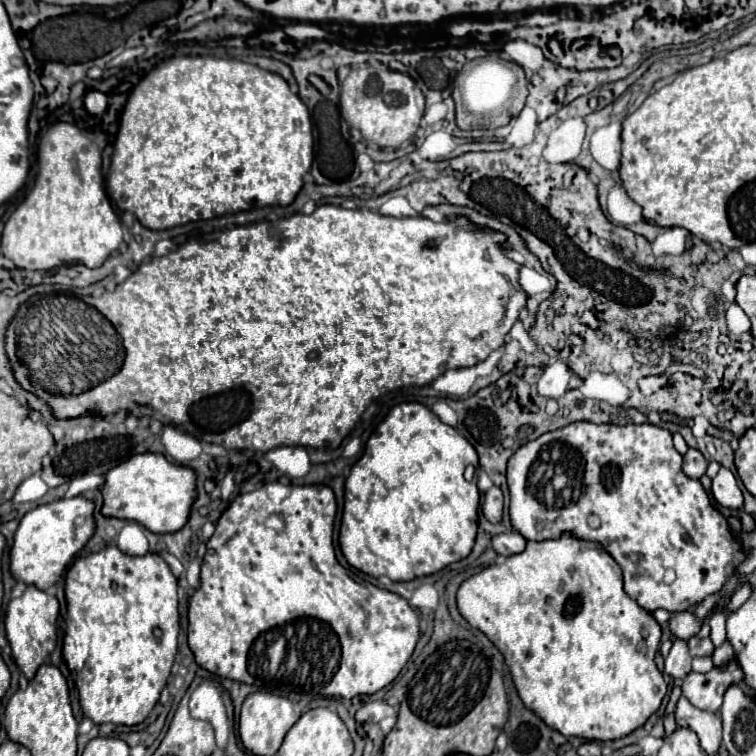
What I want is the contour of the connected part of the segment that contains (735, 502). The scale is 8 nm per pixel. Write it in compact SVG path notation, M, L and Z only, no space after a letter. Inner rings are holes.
M720 467L718 475L712 479L712 495L722 507L728 507L728 509L740 509L744 503L742 491L732 471L726 467Z

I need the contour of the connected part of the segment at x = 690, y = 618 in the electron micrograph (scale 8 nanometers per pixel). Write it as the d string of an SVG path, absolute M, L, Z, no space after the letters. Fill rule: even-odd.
M682 611L682 613L674 613L670 617L670 629L678 639L690 639L692 635L698 633L702 623L698 623L694 619L694 615L690 611Z

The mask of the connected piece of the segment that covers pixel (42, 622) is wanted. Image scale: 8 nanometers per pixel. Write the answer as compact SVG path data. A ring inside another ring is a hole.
M26 587L22 597L16 597L8 603L4 627L6 637L12 647L12 657L18 665L18 669L24 673L24 677L30 681L40 665L50 657L50 653L56 647L56 619L60 613L60 605L54 595L48 595L46 591L40 591L36 587Z

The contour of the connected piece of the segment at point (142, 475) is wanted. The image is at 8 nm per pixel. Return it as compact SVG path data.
M142 453L132 455L124 463L112 467L104 475L100 493L104 497L104 517L136 521L152 533L174 533L184 527L188 519L190 505L196 497L196 475L188 467L178 467L170 463L160 453Z

